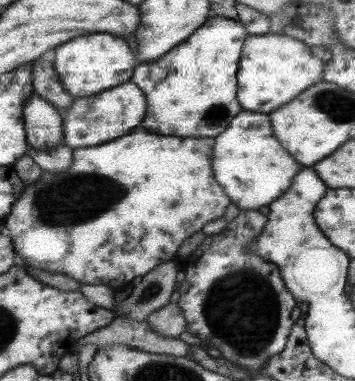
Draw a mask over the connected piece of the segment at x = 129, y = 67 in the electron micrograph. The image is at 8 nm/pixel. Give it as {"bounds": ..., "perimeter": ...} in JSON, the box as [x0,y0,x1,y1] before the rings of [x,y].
{"bounds":[51,34,136,99],"perimeter":[[[96,34],[79,36],[76,40],[61,44],[52,50],[51,56],[55,70],[63,81],[67,92],[76,99],[98,95],[99,92],[111,90],[127,83],[135,74],[136,58],[130,46],[118,38],[118,35]]]}

